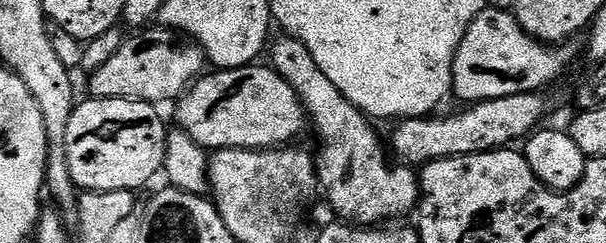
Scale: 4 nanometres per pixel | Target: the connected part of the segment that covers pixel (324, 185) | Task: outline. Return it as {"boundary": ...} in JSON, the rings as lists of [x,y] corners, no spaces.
{"boundary":[[[281,37],[273,39],[268,50],[268,62],[281,78],[288,80],[306,110],[309,125],[312,130],[314,126],[322,141],[322,151],[316,154],[316,181],[321,193],[326,193],[331,208],[338,213],[335,215],[351,224],[377,226],[401,219],[398,217],[409,210],[411,213],[420,197],[419,175],[406,164],[390,166],[377,132],[370,127],[371,119],[357,110],[338,91],[336,84],[316,68],[312,52],[308,52],[300,40]]]}

